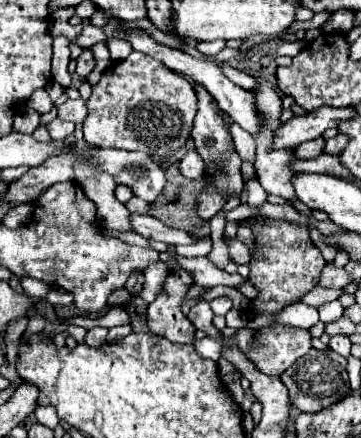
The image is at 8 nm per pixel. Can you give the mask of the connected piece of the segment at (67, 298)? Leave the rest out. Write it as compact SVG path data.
M51 287L51 291L47 295L46 300L52 305L66 306L74 302L74 296L62 288Z

